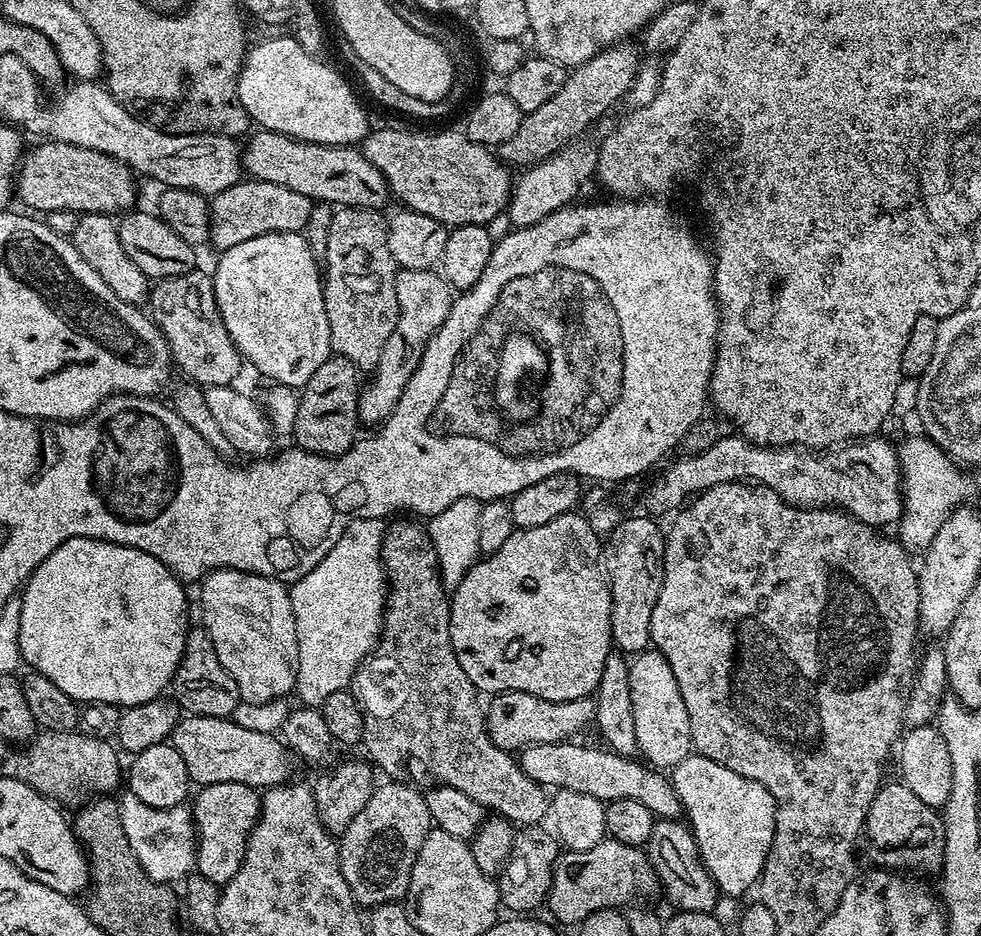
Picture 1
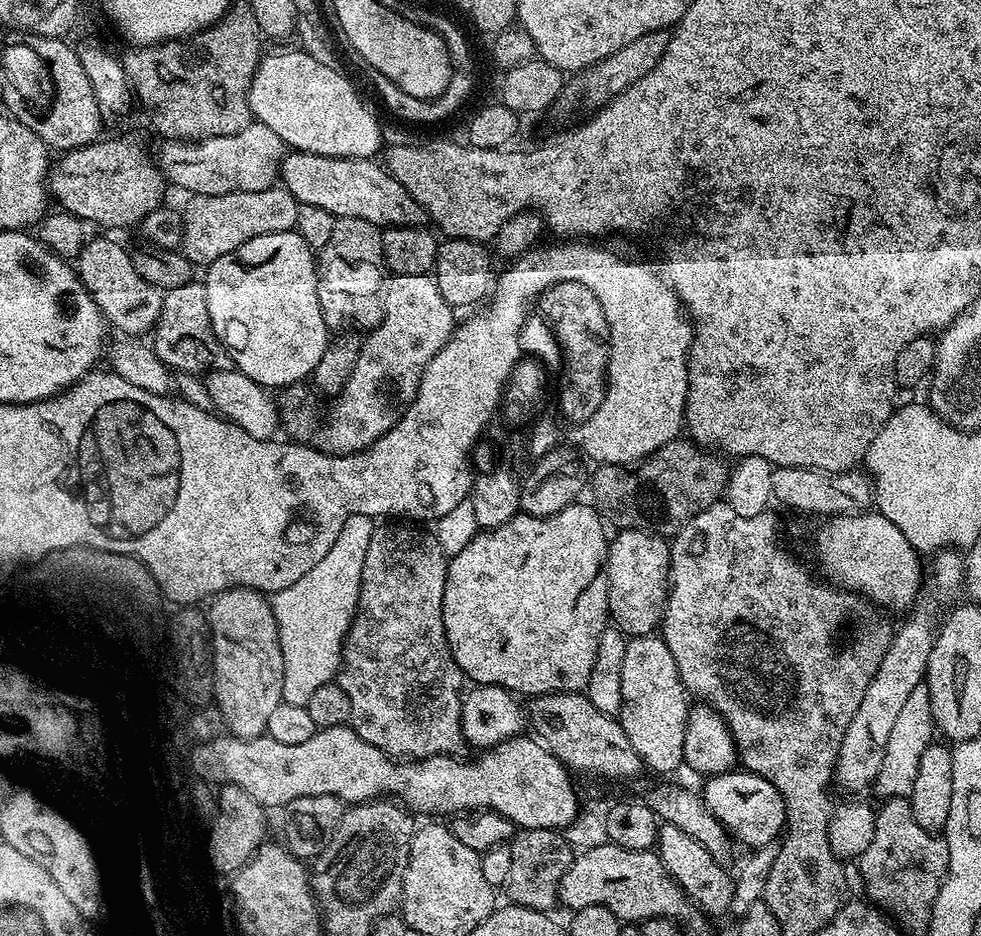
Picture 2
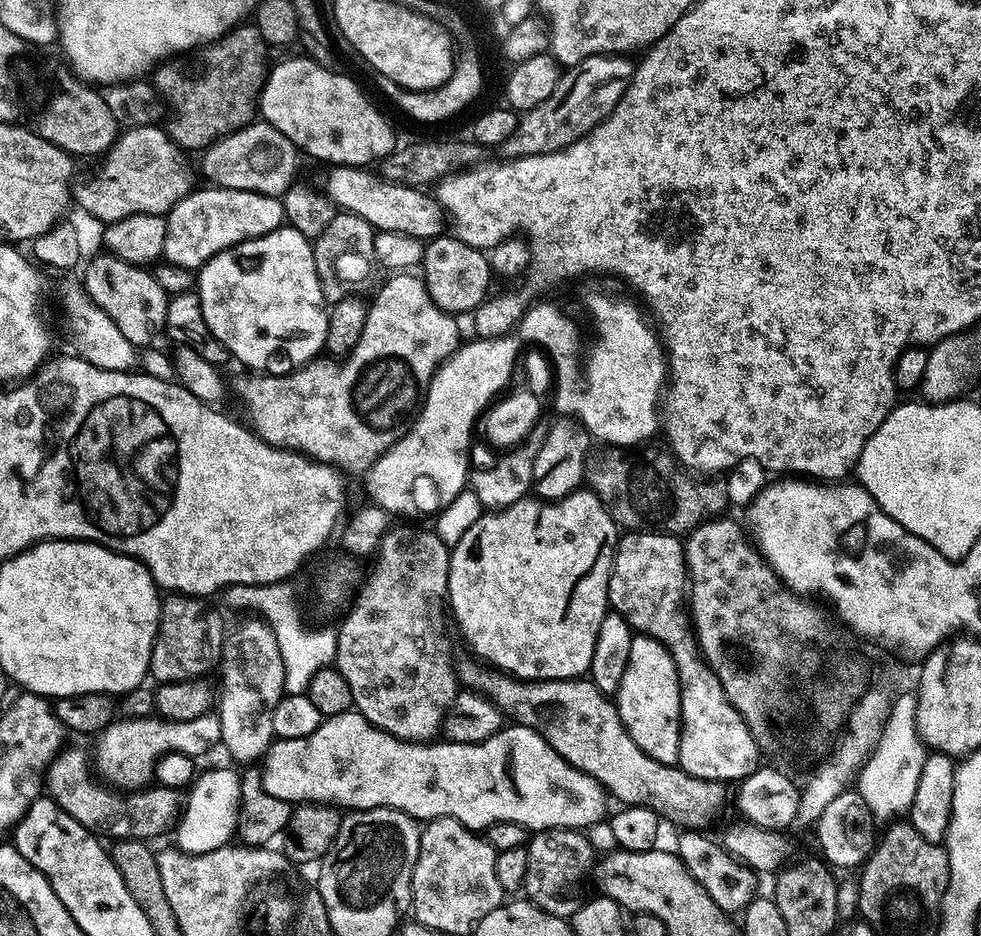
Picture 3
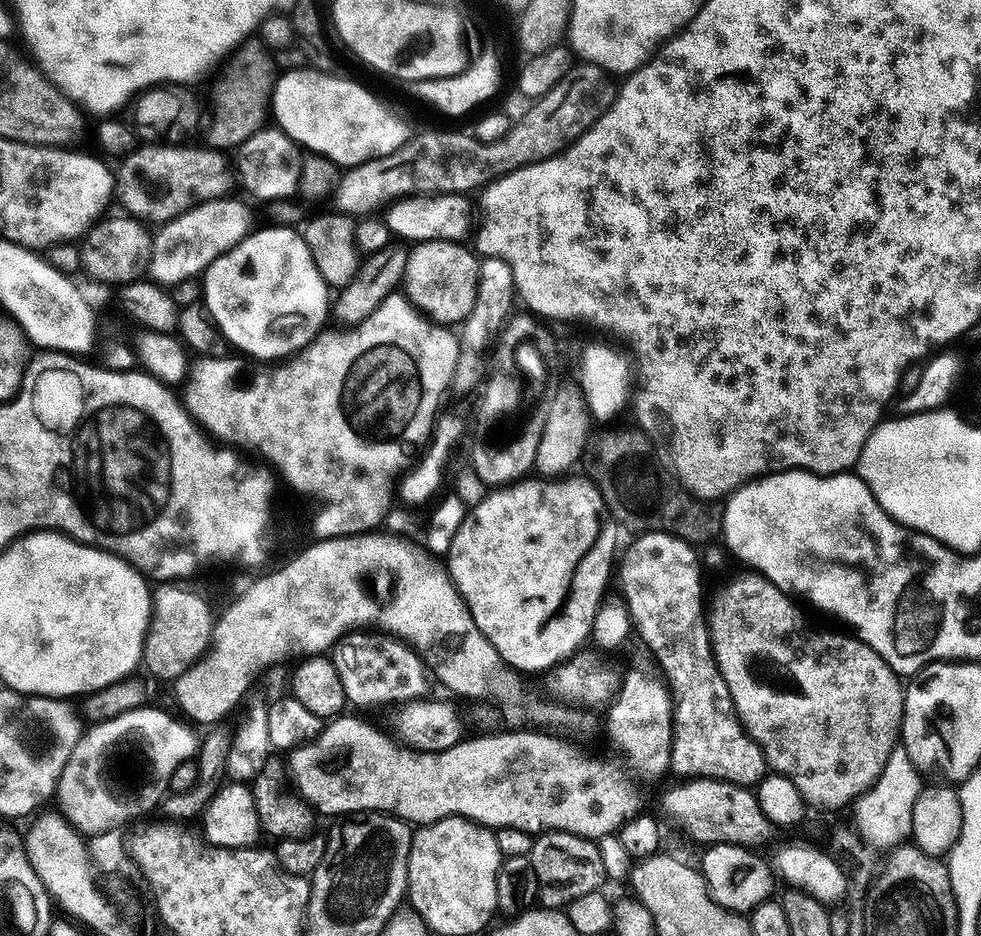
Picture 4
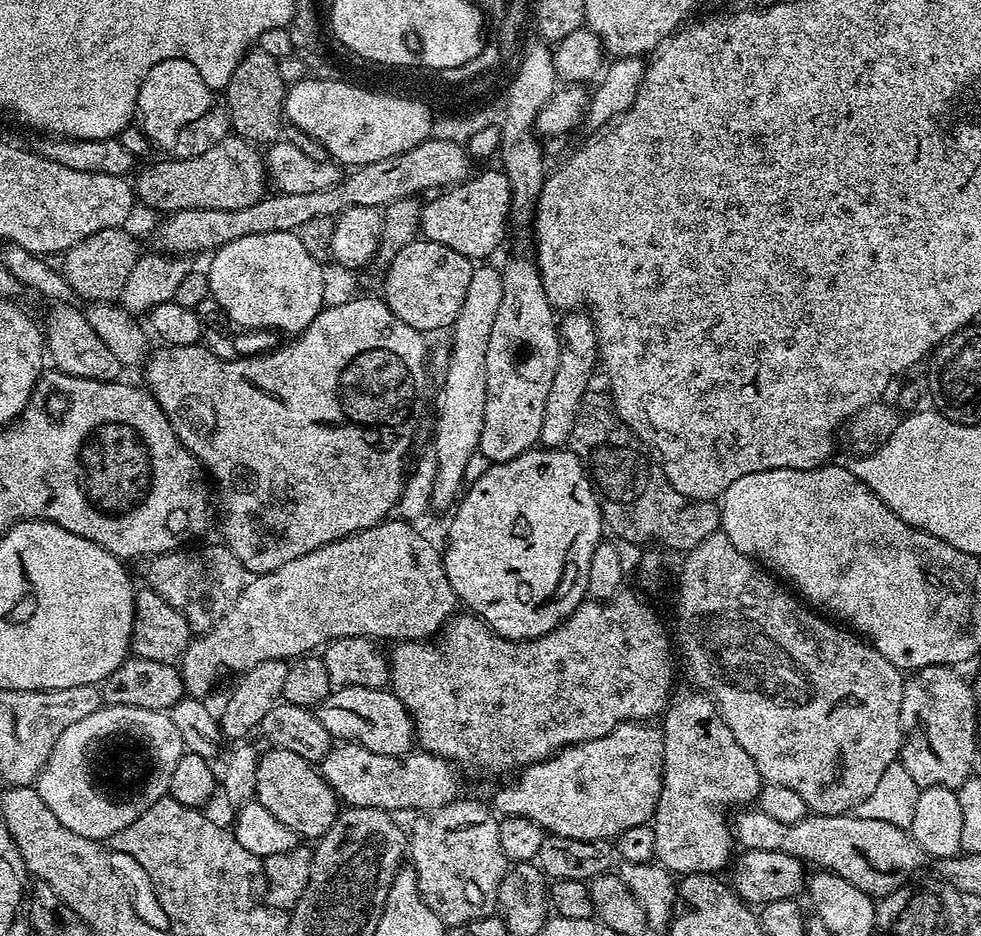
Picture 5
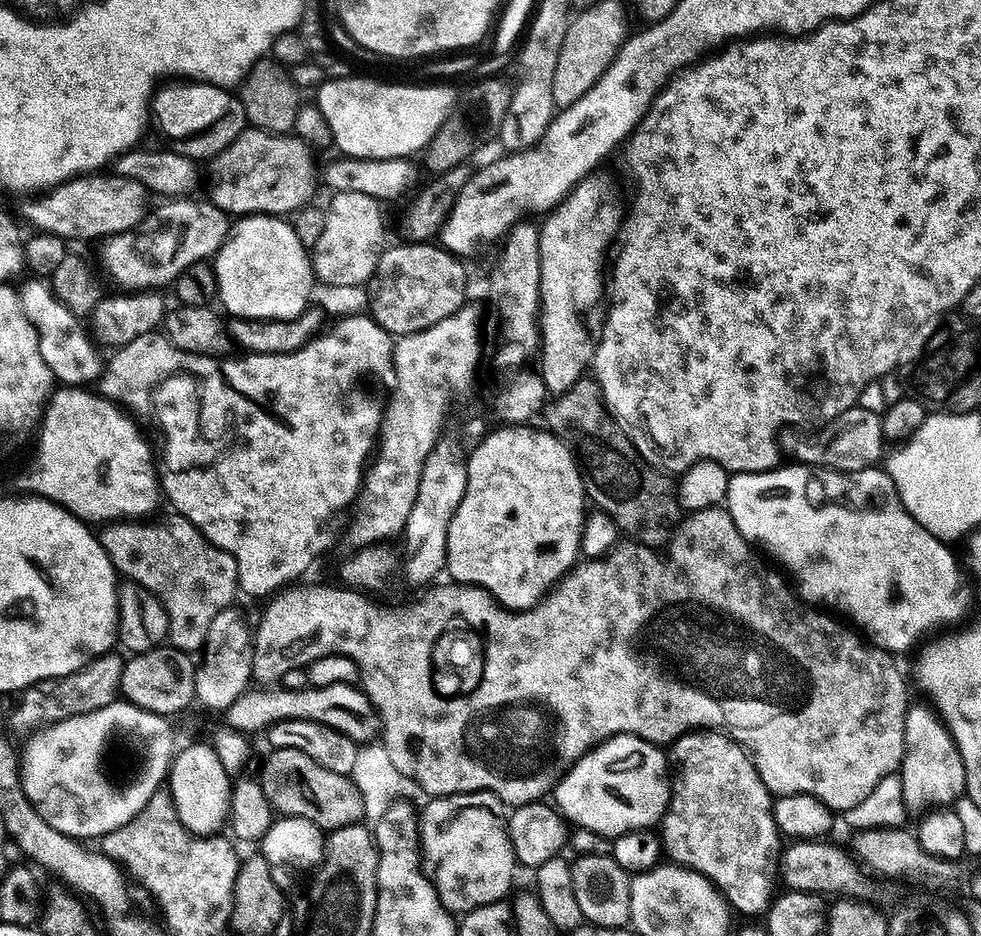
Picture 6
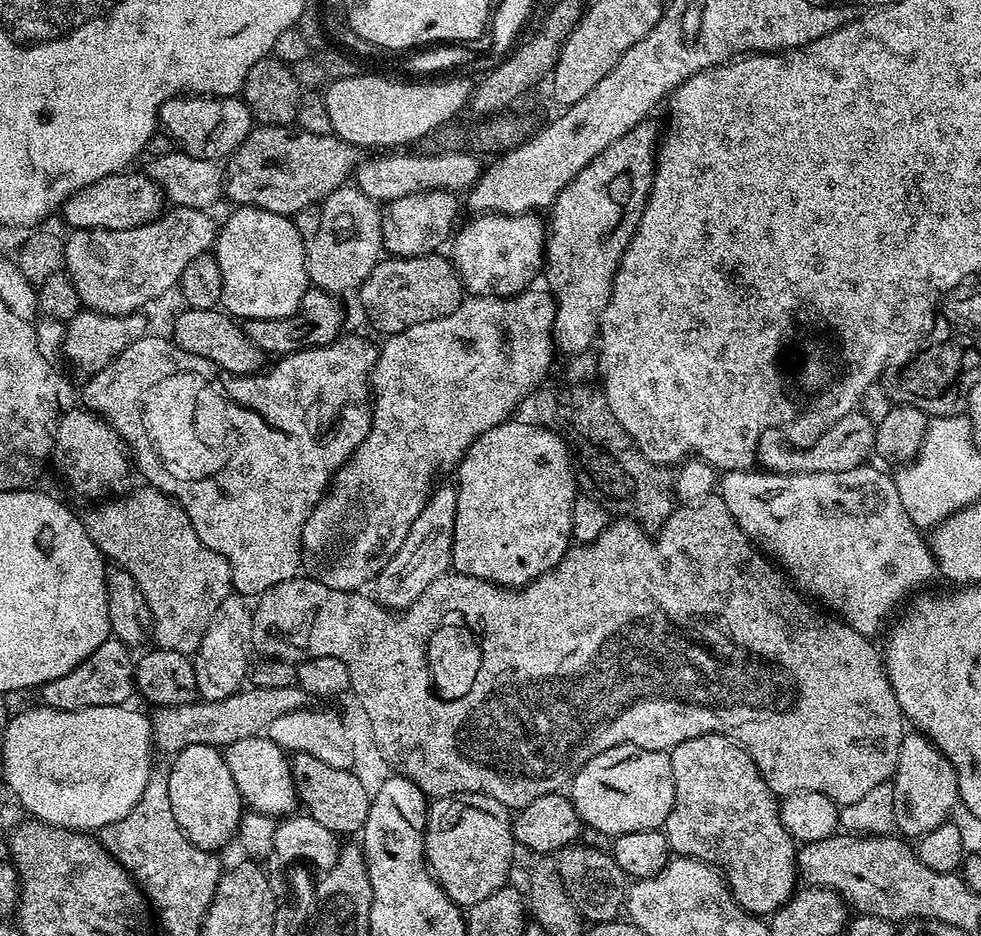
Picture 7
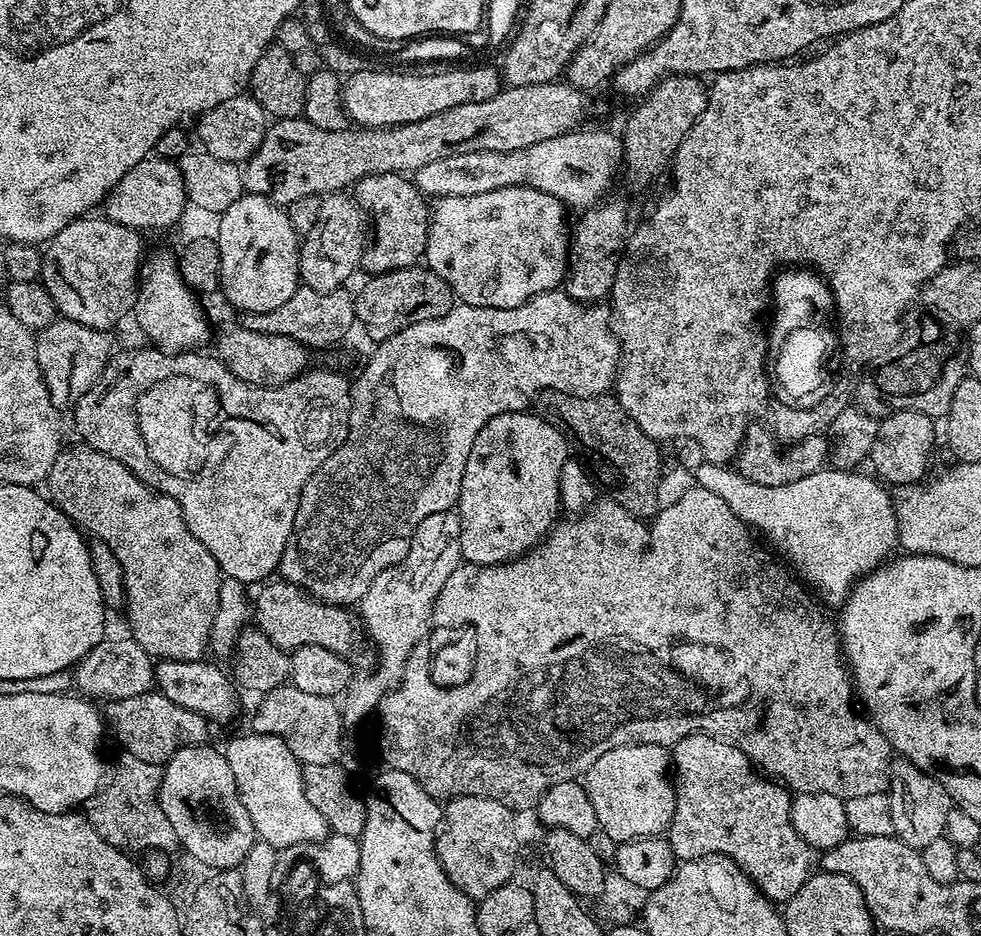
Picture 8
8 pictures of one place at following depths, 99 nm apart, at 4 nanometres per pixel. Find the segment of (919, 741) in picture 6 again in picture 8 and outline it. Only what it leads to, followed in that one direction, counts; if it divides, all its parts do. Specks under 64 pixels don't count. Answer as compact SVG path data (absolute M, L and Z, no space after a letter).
M903 758L893 759L892 781L887 790L890 798L890 814L894 817L894 835L906 846L917 850L930 846L934 838L946 833L946 817L954 806L950 794L931 772L914 766Z

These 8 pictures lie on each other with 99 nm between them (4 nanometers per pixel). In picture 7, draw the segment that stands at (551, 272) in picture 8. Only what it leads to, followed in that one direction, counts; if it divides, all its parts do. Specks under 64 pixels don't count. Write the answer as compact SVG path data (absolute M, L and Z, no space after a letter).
M490 212L487 214L476 214L471 218L472 221L469 224L461 223L459 227L455 229L454 235L450 240L450 259L456 271L460 274L460 283L464 285L465 293L473 296L499 296L501 298L507 298L510 296L516 296L519 292L525 291L533 283L532 280L536 275L541 275L542 269L546 264L546 224L542 219L539 220L539 215L536 214L525 214L523 216L503 216L500 212Z

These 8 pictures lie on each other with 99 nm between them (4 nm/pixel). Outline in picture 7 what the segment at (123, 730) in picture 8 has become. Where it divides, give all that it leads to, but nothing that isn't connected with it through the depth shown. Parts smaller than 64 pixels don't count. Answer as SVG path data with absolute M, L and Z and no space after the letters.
M248 686L220 701L197 698L191 704L160 706L153 711L156 713L151 713L150 716L152 743L159 751L161 748L169 754L181 752L190 746L210 746L224 750L234 742L267 733L274 718L282 718L282 714L290 714L305 707L309 700L310 697L299 686L291 688Z

